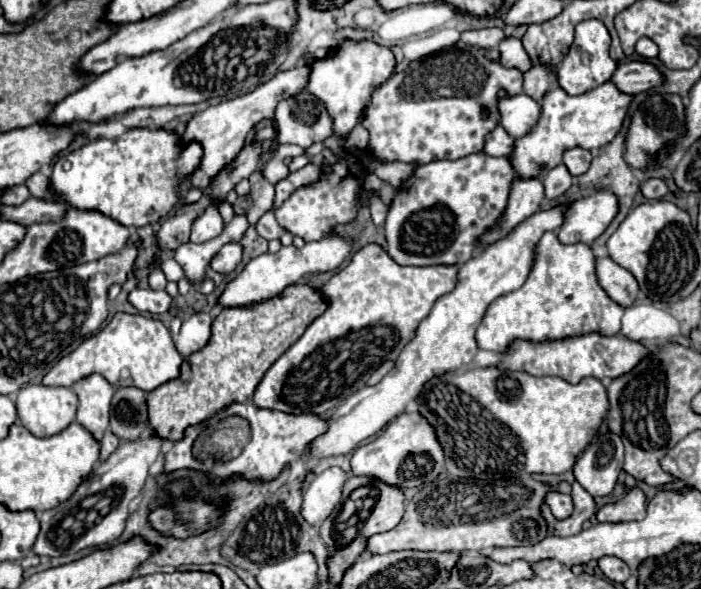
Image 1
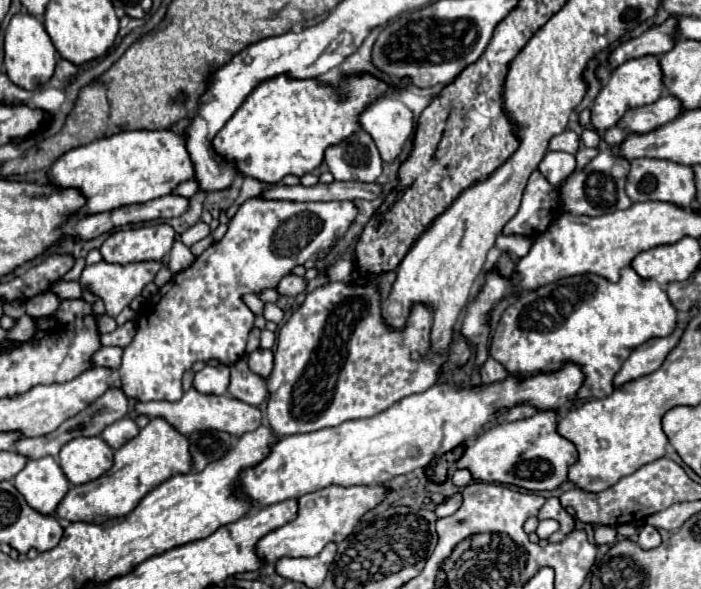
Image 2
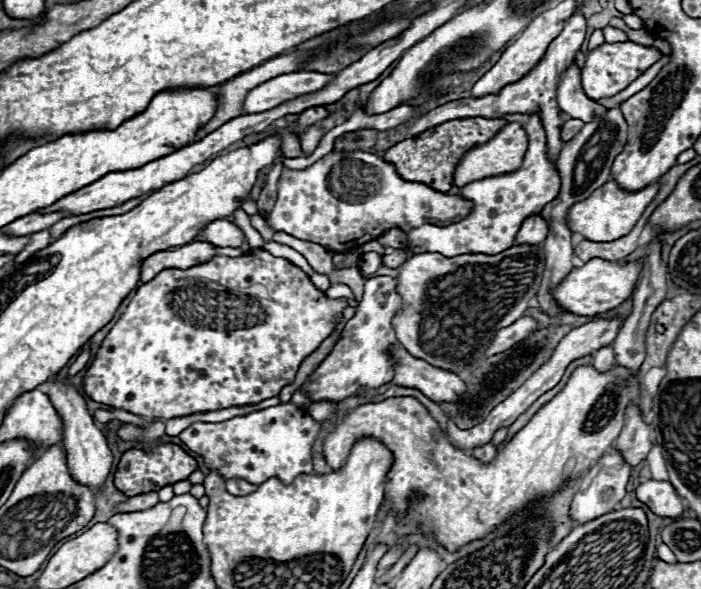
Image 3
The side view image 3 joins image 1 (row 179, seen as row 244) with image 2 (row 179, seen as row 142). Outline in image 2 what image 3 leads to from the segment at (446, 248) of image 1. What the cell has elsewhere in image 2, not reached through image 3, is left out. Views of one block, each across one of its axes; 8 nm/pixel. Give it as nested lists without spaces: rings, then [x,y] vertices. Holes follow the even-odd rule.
[[[534,170],[524,190],[522,204],[516,216],[504,226],[502,234],[536,236],[538,232],[544,232],[550,226],[550,220],[554,220],[558,208],[560,208],[558,190],[538,170]]]

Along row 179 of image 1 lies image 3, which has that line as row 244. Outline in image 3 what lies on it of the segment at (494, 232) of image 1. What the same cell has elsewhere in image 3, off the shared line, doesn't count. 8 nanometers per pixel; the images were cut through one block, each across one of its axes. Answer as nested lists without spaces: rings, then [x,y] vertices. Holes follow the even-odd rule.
[[[532,214],[522,222],[516,242],[530,242],[530,246],[536,246],[536,244],[544,242],[546,234],[548,234],[546,220],[540,214]]]

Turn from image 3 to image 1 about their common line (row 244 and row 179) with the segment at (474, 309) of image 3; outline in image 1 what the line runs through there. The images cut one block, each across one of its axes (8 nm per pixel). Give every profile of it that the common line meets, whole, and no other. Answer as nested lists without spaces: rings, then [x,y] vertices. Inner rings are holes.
[[[604,82],[602,86],[588,90],[578,96],[566,94],[562,88],[548,90],[540,102],[542,114],[532,132],[526,136],[514,138],[514,148],[510,152],[510,164],[514,168],[514,178],[538,178],[542,180],[550,168],[556,168],[562,160],[562,154],[570,148],[602,148],[608,144],[626,118],[626,108],[630,104],[630,96],[622,94],[612,82]]]

